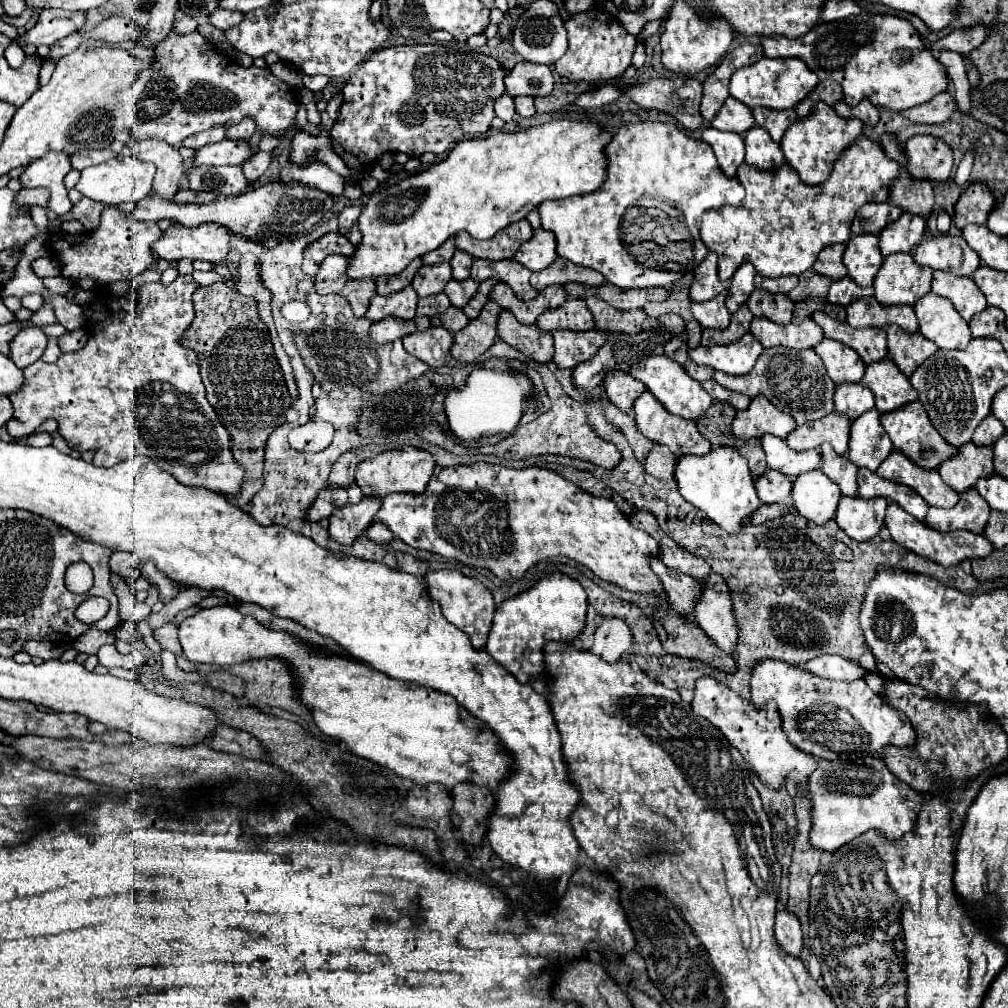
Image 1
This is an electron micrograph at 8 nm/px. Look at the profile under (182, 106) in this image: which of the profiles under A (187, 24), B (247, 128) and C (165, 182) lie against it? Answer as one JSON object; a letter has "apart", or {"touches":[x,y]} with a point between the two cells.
{"A":{"touches":[183,35]},"B":{"touches":[242,120]},"C":{"touches":[154,137]}}

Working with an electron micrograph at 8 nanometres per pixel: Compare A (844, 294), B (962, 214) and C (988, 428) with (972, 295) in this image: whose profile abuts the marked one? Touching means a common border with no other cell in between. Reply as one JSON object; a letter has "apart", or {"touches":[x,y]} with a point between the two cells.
{"A":"apart","B":"apart","C":"apart"}

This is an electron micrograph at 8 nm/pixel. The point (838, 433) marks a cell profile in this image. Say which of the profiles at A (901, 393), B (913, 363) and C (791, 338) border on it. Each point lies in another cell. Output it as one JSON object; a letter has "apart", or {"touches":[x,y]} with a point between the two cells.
{"A":"apart","B":"apart","C":"apart"}

